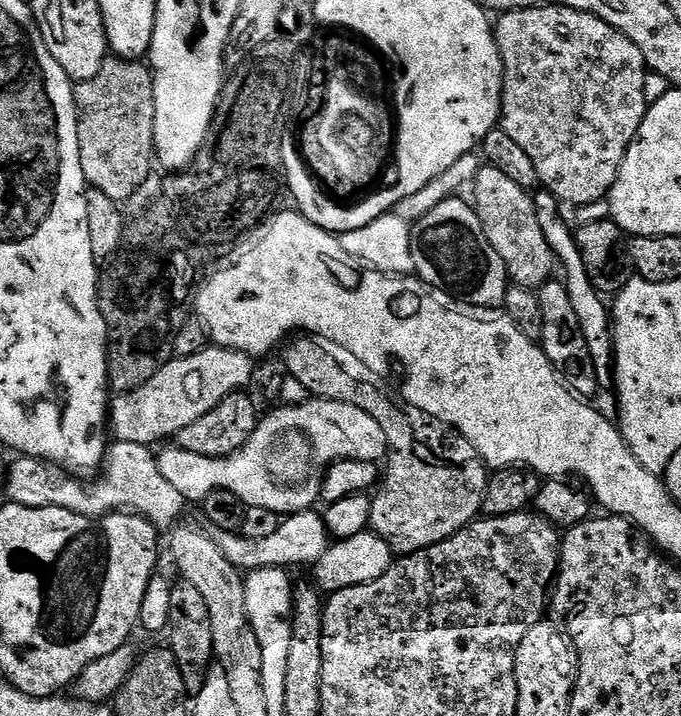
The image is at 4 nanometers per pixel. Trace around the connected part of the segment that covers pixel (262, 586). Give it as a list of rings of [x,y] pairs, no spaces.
[[[258,568],[247,573],[244,582],[244,593],[246,594],[246,614],[248,615],[248,621],[250,626],[254,630],[254,634],[258,638],[260,643],[260,649],[262,650],[262,670],[264,671],[265,685],[278,688],[278,690],[285,687],[285,680],[288,677],[288,659],[290,658],[290,644],[292,642],[292,590],[294,587],[293,577],[288,577],[289,573],[283,568]]]

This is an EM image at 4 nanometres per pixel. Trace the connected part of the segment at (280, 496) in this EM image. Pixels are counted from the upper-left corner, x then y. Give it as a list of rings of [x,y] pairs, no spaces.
[[[309,398],[303,404],[279,407],[269,416],[259,417],[246,446],[231,456],[203,456],[179,446],[161,447],[156,461],[162,474],[188,502],[202,502],[212,491],[230,491],[248,508],[291,514],[309,511],[315,505],[312,503],[321,499],[324,473],[338,461],[380,462],[388,455],[388,439],[382,426],[358,406],[344,400]]]

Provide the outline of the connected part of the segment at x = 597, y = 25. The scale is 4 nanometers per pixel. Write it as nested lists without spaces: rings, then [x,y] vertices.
[[[555,6],[516,8],[512,12],[503,13],[495,21],[494,31],[496,45],[500,51],[500,60],[504,63],[504,85],[500,91],[499,127],[503,128],[506,134],[510,134],[510,138],[514,138],[514,142],[518,142],[518,146],[522,146],[522,150],[526,150],[526,154],[530,154],[530,162],[534,162],[534,170],[538,170],[540,184],[557,200],[565,205],[583,206],[605,199],[618,178],[618,170],[626,158],[626,150],[634,142],[644,121],[644,116],[648,113],[650,101],[646,98],[646,78],[649,69],[645,65],[642,50],[638,50],[638,46],[634,42],[630,42],[630,38],[626,38],[626,34],[622,34],[614,26],[604,22],[602,18],[573,8]]]

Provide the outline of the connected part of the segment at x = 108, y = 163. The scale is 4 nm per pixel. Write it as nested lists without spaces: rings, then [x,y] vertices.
[[[112,54],[102,62],[102,70],[94,78],[86,78],[75,85],[76,121],[78,122],[78,150],[82,174],[92,188],[102,190],[106,198],[125,202],[148,180],[154,168],[154,82],[152,70],[140,60],[124,60]]]

